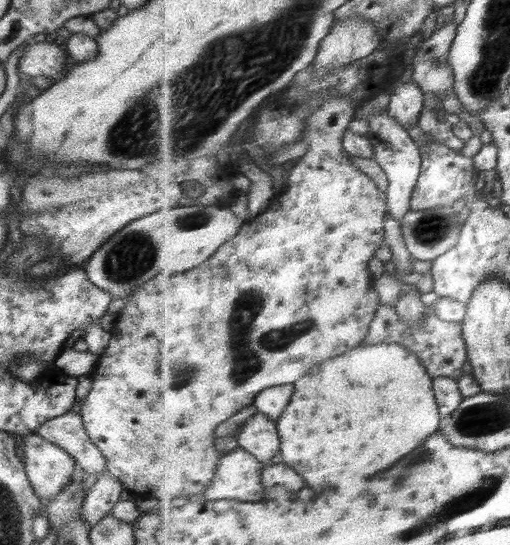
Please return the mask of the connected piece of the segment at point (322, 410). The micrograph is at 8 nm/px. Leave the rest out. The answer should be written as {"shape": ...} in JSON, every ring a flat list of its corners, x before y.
{"shape":[[402,343,362,346,344,356,324,361,318,368,320,370,312,370,310,374,302,377,302,382,295,383,294,400,277,421,282,435,280,453,283,456,283,463,294,466,306,478,306,488,300,490,299,498,295,502,310,502,307,493,308,490,312,490,312,486,314,490,322,490,316,498,320,498,326,490,338,490,338,494,342,496,342,504,350,502,350,518,358,518,358,522,370,520,368,502,382,498,384,502,376,508,382,510,380,506,384,506,386,500,392,500,392,494,378,494,378,478,386,474,386,470,392,470,392,478,398,476,394,474,394,464,402,462,406,454,416,450,420,444,426,443,443,424,441,407,434,388,434,375,429,373,420,355]]}

